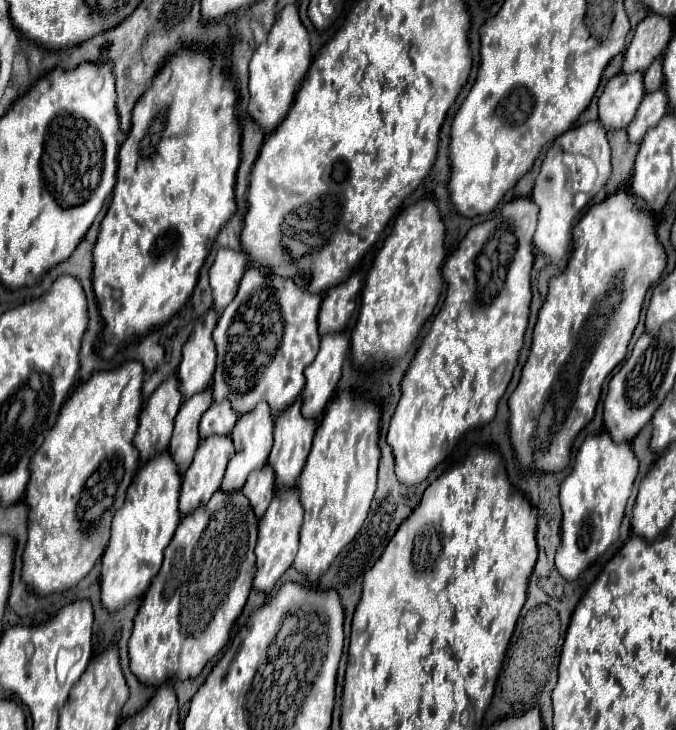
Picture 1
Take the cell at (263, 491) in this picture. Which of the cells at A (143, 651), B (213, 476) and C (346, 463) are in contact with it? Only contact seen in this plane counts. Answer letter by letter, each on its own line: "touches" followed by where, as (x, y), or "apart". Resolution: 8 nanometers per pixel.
A: touches (249, 504)
B: apart
C: apart

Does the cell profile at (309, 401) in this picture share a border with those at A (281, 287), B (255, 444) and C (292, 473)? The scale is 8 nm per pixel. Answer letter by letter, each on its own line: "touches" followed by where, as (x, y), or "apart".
A: touches (307, 365)
B: apart
C: touches (303, 414)

